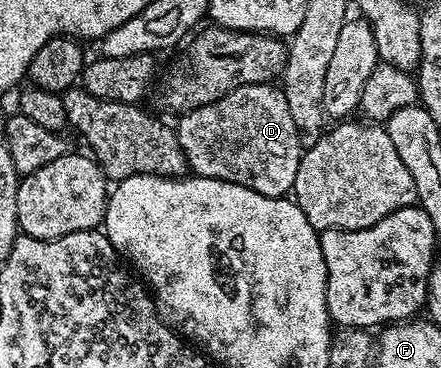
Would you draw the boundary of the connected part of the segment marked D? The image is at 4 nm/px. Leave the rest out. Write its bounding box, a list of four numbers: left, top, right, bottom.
[176,82,303,197]

